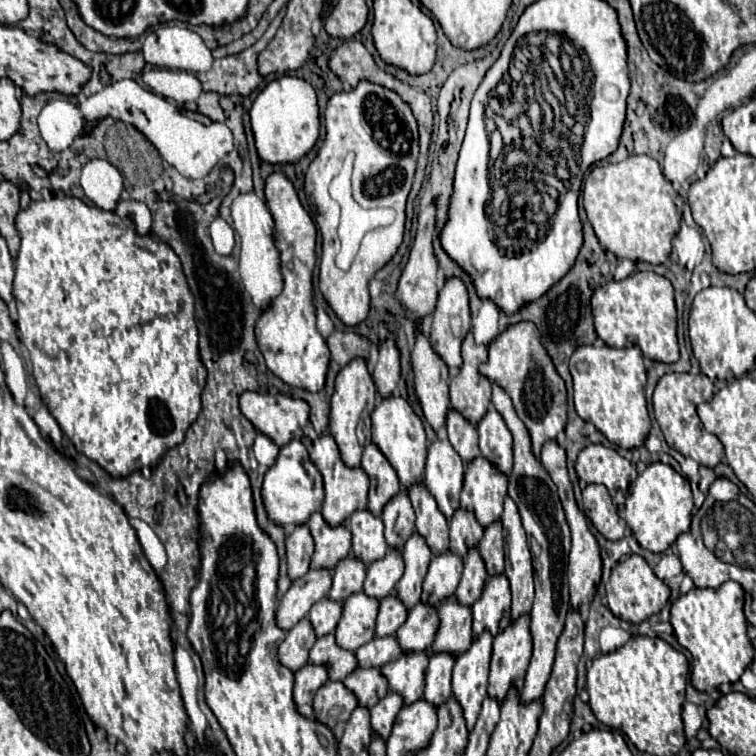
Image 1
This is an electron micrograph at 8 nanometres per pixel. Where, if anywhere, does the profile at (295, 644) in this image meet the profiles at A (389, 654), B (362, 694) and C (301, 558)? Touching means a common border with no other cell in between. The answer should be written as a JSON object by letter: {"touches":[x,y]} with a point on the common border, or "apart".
{"A":"apart","B":"apart","C":"apart"}

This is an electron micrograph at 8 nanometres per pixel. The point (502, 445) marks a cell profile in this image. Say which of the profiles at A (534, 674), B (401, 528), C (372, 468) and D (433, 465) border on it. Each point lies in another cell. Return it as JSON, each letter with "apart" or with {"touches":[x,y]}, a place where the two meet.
{"A":{"touches":[509,431]},"B":"apart","C":"apart","D":"apart"}

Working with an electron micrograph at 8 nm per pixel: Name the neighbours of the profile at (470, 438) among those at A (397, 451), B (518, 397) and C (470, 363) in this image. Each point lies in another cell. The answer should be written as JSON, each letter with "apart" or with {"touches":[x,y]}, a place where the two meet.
{"A":"apart","B":"apart","C":{"touches":[463,416]}}

